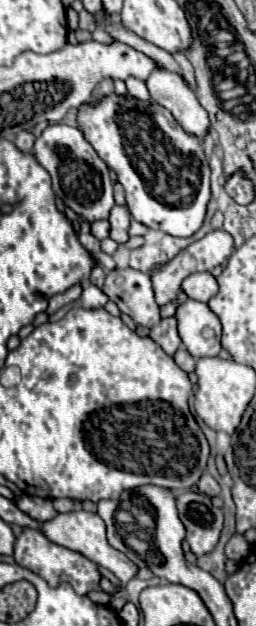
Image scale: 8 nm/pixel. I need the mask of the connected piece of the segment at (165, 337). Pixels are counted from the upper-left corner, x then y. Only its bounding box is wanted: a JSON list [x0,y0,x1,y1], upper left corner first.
[149,317,181,355]

